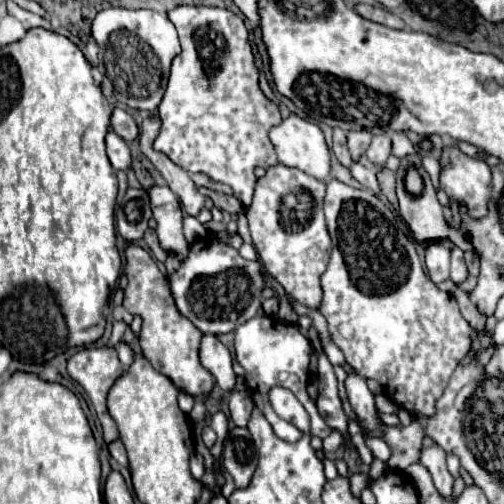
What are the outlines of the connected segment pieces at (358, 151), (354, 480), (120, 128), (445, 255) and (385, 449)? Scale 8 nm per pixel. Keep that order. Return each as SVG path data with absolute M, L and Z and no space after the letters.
M359 130L359 132L349 132L349 134L347 134L347 144L349 144L351 156L353 156L355 162L365 154L365 150L367 150L369 144L371 144L371 138L373 138L373 136L371 136L367 130Z
M353 474L353 476L349 478L349 482L351 482L353 494L355 494L355 496L361 496L361 490L369 486L371 478L369 478L369 474Z
M115 108L113 114L111 114L111 128L125 140L125 142L131 142L137 138L139 134L139 128L135 124L135 120L123 110L123 108Z
M433 242L425 250L425 266L431 282L443 282L449 278L449 254L451 250L441 242Z
M365 436L365 442L367 442L367 446L371 448L373 456L377 456L381 462L387 462L387 460L389 460L391 448L389 448L381 438L369 438L369 440L367 440L367 436Z

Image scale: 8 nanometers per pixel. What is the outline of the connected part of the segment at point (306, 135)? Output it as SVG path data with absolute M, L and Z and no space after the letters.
M291 114L287 120L283 120L279 126L273 126L269 132L269 138L275 146L277 158L281 164L289 166L289 168L299 168L305 174L317 178L317 180L325 180L329 176L331 170L331 156L329 156L329 148L325 144L323 132L317 124L309 124L307 120Z

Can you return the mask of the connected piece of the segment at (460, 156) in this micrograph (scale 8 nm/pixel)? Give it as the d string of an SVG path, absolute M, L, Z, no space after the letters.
M451 144L441 156L439 186L457 204L465 204L469 214L481 218L487 214L487 200L491 194L491 168L477 158L471 158Z

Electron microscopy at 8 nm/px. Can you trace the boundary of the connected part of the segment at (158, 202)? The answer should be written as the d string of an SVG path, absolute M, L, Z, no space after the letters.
M151 186L149 188L153 218L157 220L157 236L161 246L167 252L175 252L183 260L189 252L189 244L183 236L183 216L179 198L171 192L169 186Z

